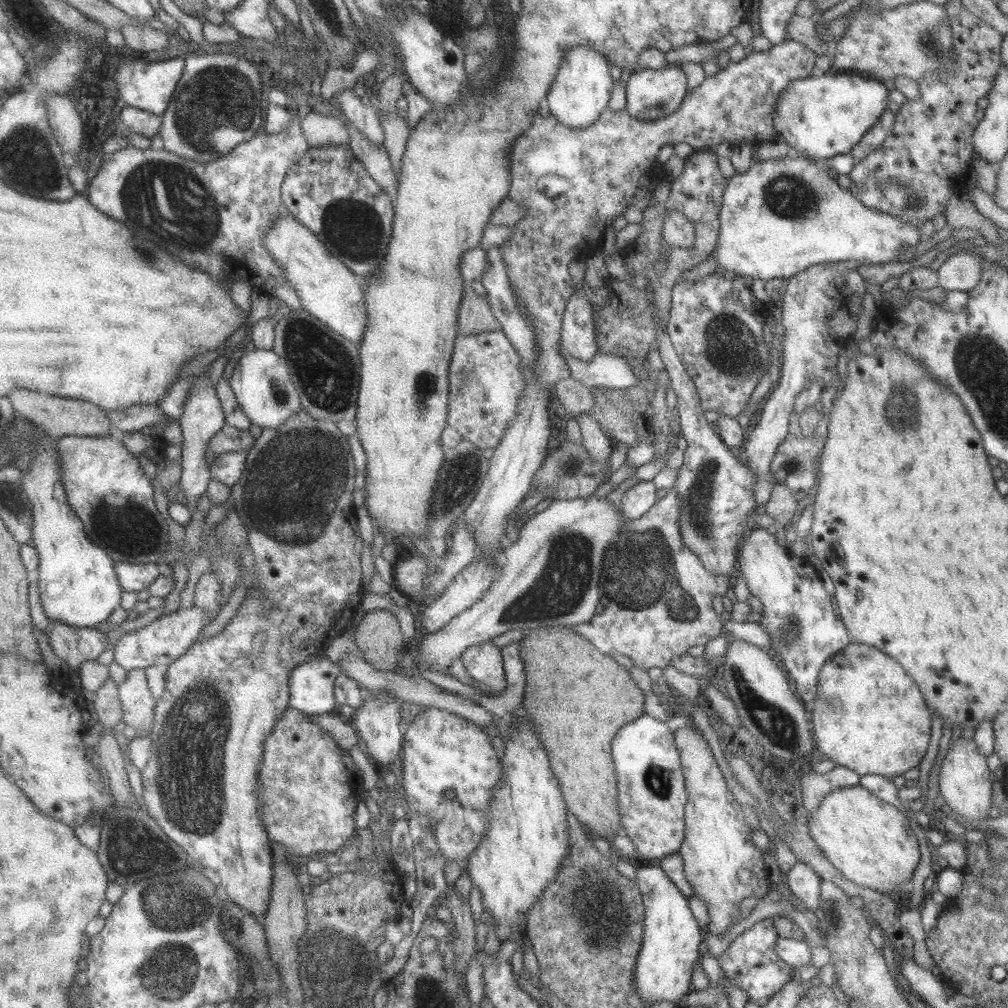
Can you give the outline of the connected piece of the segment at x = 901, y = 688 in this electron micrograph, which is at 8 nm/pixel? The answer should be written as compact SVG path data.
M849 642L839 652L832 654L819 669L817 677L816 693L814 696L814 702L810 705L811 711L811 728L814 738L814 745L816 746L817 756L819 758L825 758L832 762L833 766L839 766L849 770L849 772L855 773L858 777L865 776L865 774L879 774L879 776L885 776L892 778L893 776L903 775L907 770L915 768L920 764L921 758L926 754L930 738L931 718L927 705L922 694L919 692L917 685L913 682L910 676L903 670L903 667L890 656L879 652L876 648L871 648L866 644Z

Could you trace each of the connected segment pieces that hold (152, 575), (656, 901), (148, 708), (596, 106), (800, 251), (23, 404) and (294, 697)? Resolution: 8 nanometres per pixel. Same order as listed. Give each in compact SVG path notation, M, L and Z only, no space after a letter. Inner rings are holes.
M116 562L117 576L121 586L127 592L138 593L148 589L161 574L158 563Z
M637 865L636 883L643 898L644 930L636 956L633 989L643 1000L677 1005L679 998L692 988L689 978L695 962L700 960L703 932L689 911L686 897L666 878L660 866Z
M135 668L127 672L126 680L120 683L120 697L122 701L123 722L133 729L149 731L154 727L156 722L156 706L158 700L153 696L152 688L150 687L148 676L145 668Z
M574 46L568 50L560 74L549 91L547 102L551 114L565 126L587 128L606 110L609 92L615 82L607 72L607 60L602 54L586 46Z
M785 155L783 158L773 158L764 161L758 161L751 165L744 173L734 174L728 178L725 185L725 190L722 192L722 203L718 212L719 233L715 243L715 247L709 258L717 263L718 272L728 275L729 277L749 276L752 279L769 280L770 278L788 279L808 267L816 266L817 264L845 262L845 260L857 260L860 265L875 266L875 264L885 264L885 262L893 262L898 259L899 255L904 255L906 252L913 252L921 240L920 226L909 225L909 223L901 223L899 219L879 212L874 208L863 206L857 198L851 196L848 189L841 189L837 185L837 181L830 180L826 170L813 164L809 160L801 158L800 155Z
M19 389L8 395L17 413L29 417L56 440L67 435L109 436L116 433L108 411L98 407L94 402L83 399L60 397L29 389Z
M321 656L297 665L290 672L291 707L309 716L336 713L336 680L341 674L338 663Z

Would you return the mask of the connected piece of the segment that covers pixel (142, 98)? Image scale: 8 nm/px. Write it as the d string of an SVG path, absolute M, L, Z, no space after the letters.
M142 57L131 62L122 62L116 74L120 95L126 105L163 117L175 98L177 87L185 74L185 67L185 57L165 58L156 62L150 62Z

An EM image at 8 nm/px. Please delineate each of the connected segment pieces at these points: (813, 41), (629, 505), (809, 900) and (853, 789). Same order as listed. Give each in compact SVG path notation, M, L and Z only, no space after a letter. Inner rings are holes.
M793 13L788 18L785 31L787 31L787 37L791 40L805 45L809 50L812 50L816 56L828 56L832 63L833 52L829 50L829 46L827 46L825 42L818 40L814 26L815 20L813 18L800 17Z
M639 481L622 493L620 508L624 518L633 520L647 512L656 500L656 488L653 483Z
M795 861L786 874L788 889L806 906L807 909L817 908L819 885L822 879L804 862Z
M860 785L841 786L823 796L817 808L814 808L806 817L809 837L817 843L817 847L821 849L826 859L847 880L880 893L890 894L895 898L903 893L900 886L909 882L913 869L919 862L920 853L906 816L896 806L879 800Z

